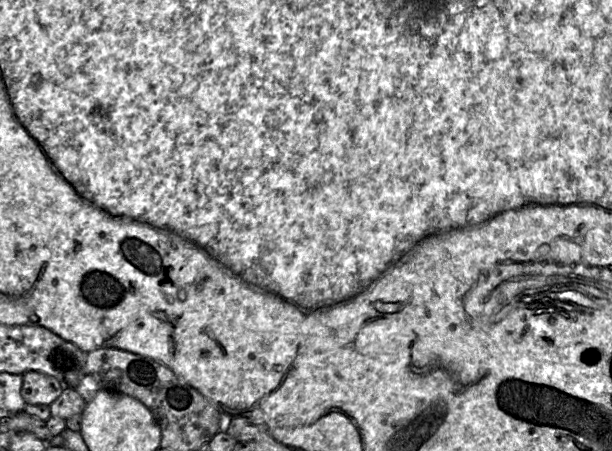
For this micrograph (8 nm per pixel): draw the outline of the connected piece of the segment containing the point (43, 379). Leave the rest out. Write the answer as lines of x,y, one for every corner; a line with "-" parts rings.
39,371
22,374
21,395
26,404
52,404
64,390
56,377

